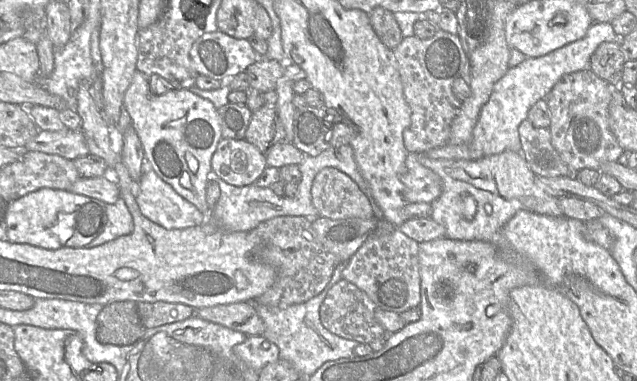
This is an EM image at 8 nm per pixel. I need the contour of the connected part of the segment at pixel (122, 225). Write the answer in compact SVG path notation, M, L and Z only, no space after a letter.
M121 197L114 204L106 204L106 215L103 231L84 248L93 248L133 232L133 217Z

